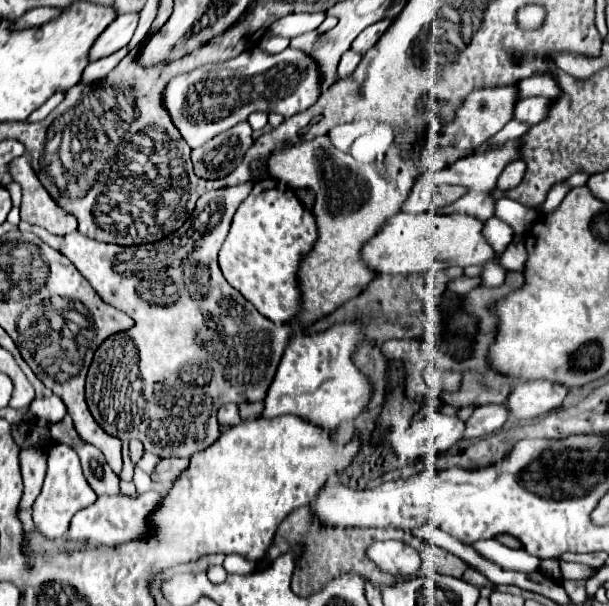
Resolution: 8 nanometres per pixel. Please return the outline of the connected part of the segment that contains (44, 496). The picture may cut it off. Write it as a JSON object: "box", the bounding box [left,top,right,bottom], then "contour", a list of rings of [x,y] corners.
{"box":[33,444,97,540],"contour":[[[51,444],[47,448],[47,454],[49,454],[49,470],[47,470],[43,490],[41,490],[41,494],[37,496],[37,500],[33,504],[33,522],[35,522],[35,528],[45,538],[55,540],[55,538],[65,536],[73,514],[77,510],[83,510],[89,504],[93,504],[97,500],[97,495],[87,484],[87,480],[81,472],[79,456],[73,452],[73,448],[63,446],[63,444]]]}

